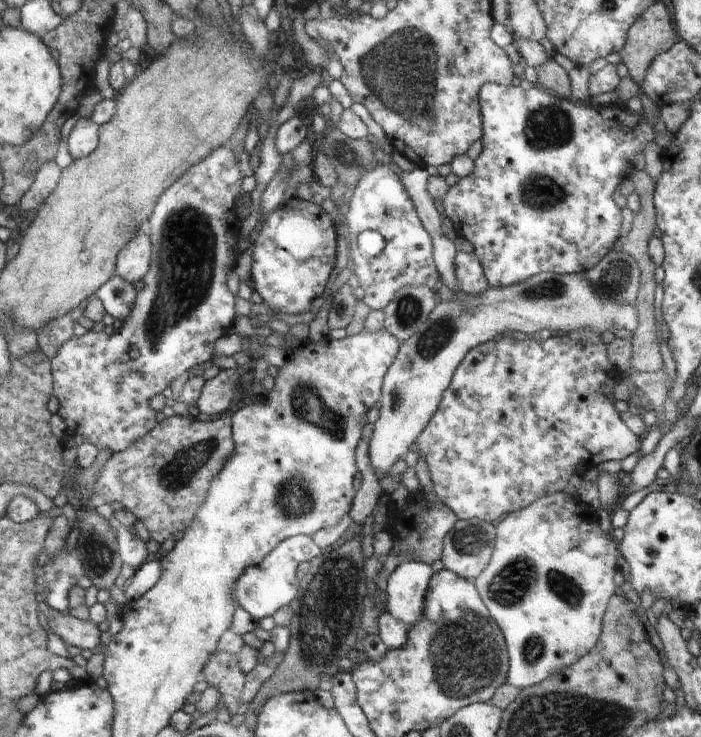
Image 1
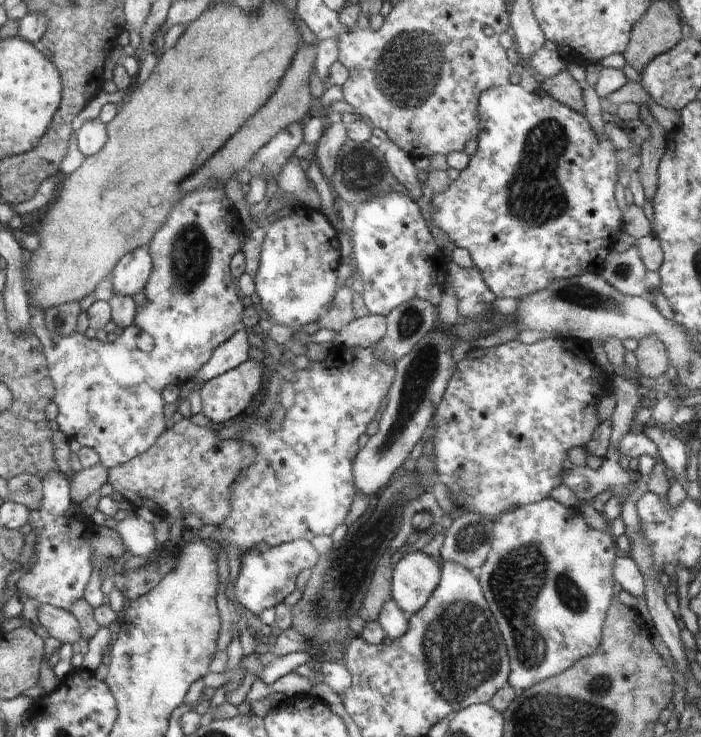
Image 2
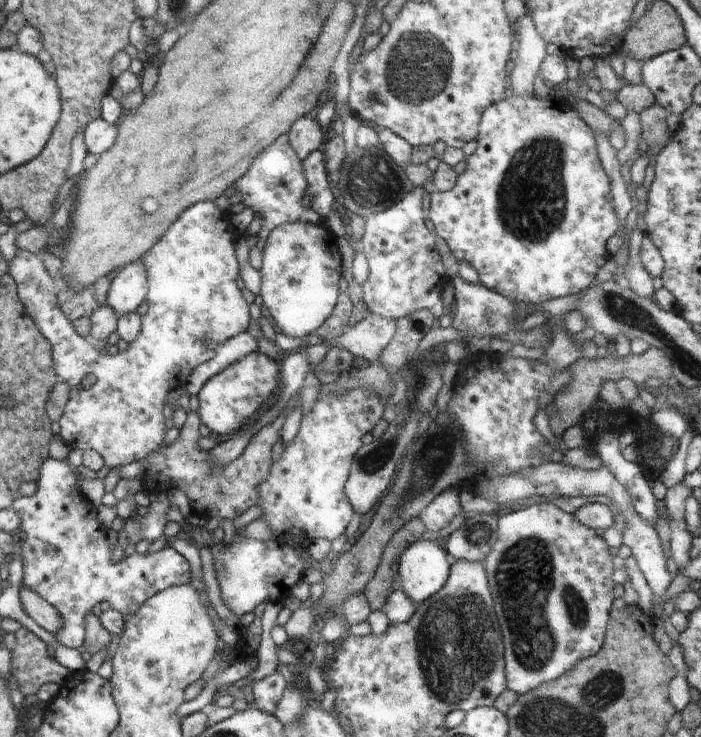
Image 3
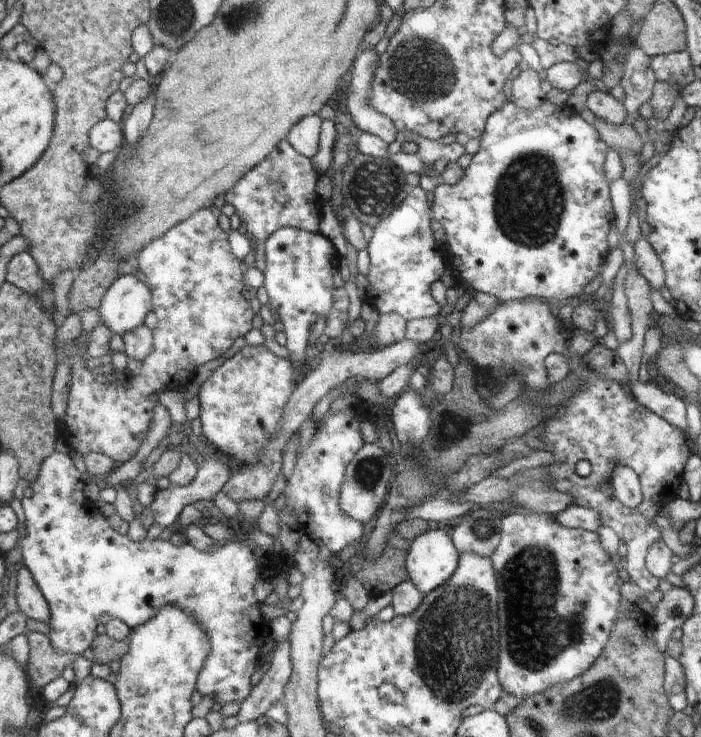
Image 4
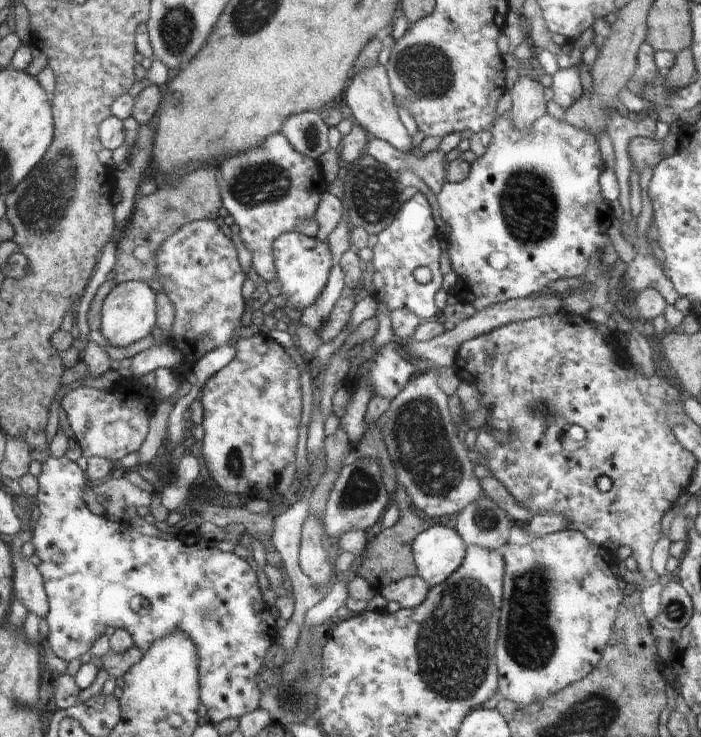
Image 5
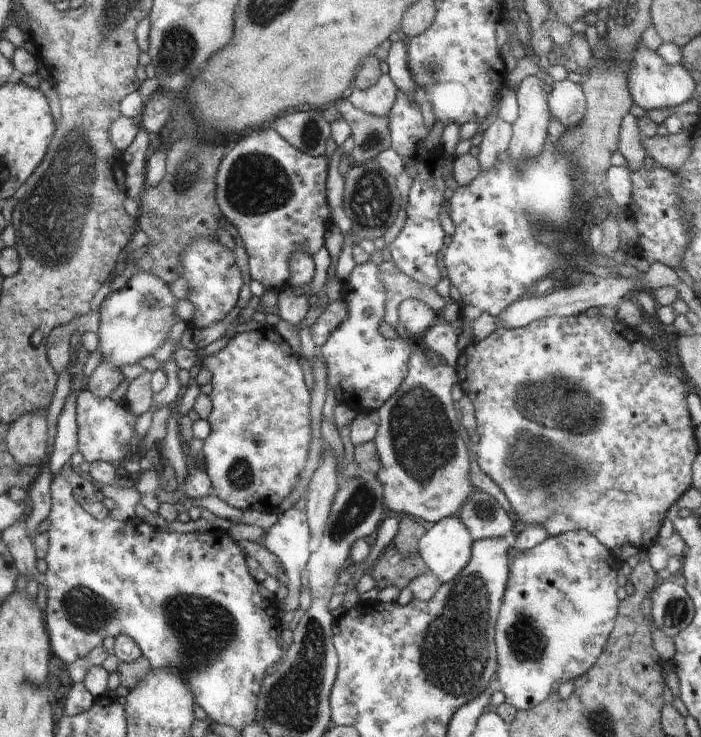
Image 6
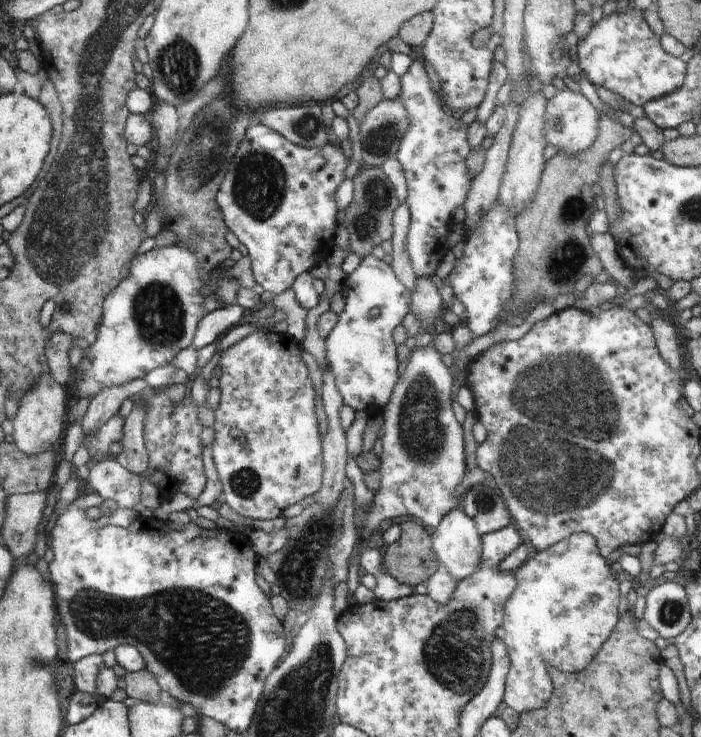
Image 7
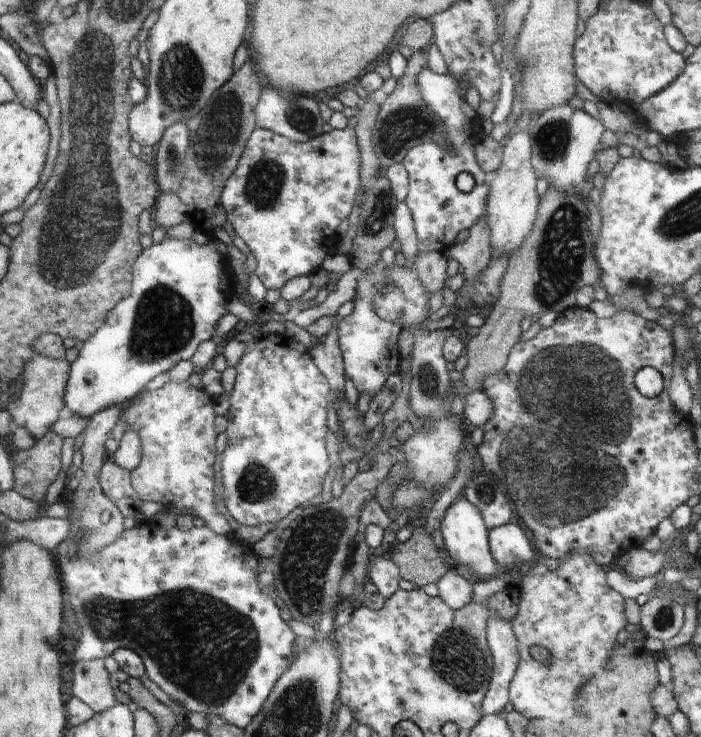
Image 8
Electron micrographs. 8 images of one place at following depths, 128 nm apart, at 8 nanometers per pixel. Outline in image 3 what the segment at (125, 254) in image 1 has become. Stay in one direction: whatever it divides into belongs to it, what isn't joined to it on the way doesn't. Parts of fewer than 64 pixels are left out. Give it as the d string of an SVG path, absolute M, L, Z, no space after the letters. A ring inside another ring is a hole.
M142 259L127 264L111 280L106 304L112 306L117 318L136 312L138 304L146 300L146 268Z

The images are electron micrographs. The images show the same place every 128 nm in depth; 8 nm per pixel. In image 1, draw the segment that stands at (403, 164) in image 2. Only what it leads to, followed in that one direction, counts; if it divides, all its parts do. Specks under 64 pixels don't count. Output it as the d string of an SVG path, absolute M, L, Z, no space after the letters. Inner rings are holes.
M425 168L411 172L396 173L408 194L414 199L423 226L432 236L436 245L436 270L442 284L454 292L450 300L437 301L436 308L430 312L428 320L420 330L399 345L398 356L384 377L383 398L373 419L374 431L369 443L369 457L372 468L388 471L396 462L405 461L412 446L416 446L419 436L430 424L432 417L442 404L444 393L455 370L475 346L491 341L504 332L524 332L530 337L540 330L567 332L574 330L594 330L596 334L612 332L616 328L635 331L639 328L639 311L632 304L616 304L608 298L600 298L592 290L592 282L584 278L584 273L558 274L542 272L524 282L506 286L506 288L488 288L480 296L470 296L460 290L456 280L455 242L442 232L441 208L428 194L427 180L429 173Z

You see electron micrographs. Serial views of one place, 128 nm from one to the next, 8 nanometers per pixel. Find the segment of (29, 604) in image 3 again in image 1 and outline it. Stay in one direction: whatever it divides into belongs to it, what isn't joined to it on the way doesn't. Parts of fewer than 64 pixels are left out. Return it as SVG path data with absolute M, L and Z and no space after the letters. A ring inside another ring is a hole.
M52 609L51 613L50 630L66 644L78 646L83 650L96 650L102 644L102 630L94 621L82 620L71 612L64 614L55 609Z

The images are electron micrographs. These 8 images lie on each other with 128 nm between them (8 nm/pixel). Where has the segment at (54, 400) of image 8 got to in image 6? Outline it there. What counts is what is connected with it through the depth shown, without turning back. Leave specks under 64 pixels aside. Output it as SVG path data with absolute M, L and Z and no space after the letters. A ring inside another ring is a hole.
M47 411L31 413L10 426L5 444L24 467L41 467L48 459Z

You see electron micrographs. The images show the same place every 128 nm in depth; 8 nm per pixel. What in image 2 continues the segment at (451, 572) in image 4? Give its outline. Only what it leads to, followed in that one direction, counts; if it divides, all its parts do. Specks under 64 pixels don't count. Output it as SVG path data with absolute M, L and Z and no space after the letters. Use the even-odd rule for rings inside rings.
M410 551L394 560L392 600L406 616L419 612L440 584L443 567L434 556L422 551Z

